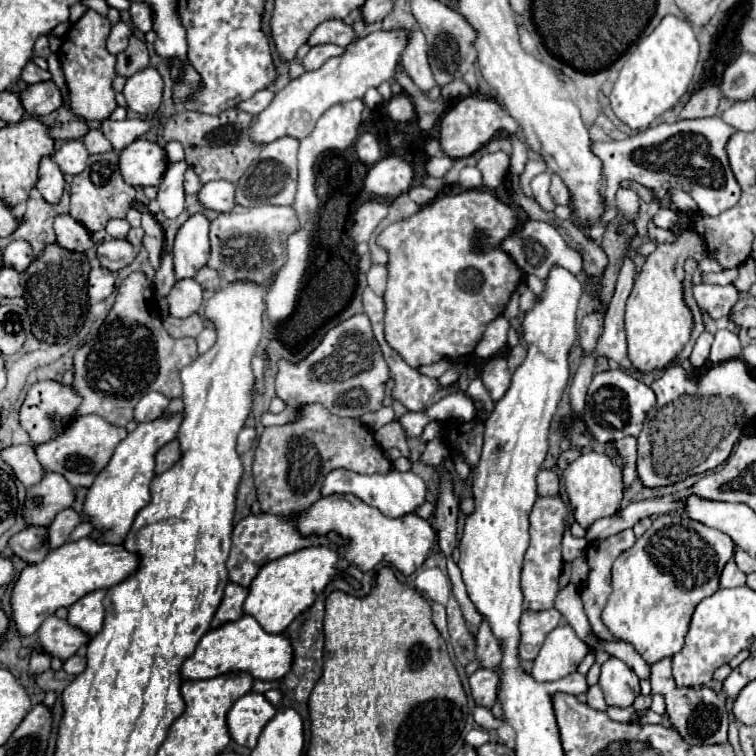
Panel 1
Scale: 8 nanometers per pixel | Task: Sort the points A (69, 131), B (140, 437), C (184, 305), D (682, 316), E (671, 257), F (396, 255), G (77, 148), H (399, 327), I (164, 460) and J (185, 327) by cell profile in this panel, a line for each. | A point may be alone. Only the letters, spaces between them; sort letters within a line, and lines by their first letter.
A
B
C
D E
F H
G
I
J

